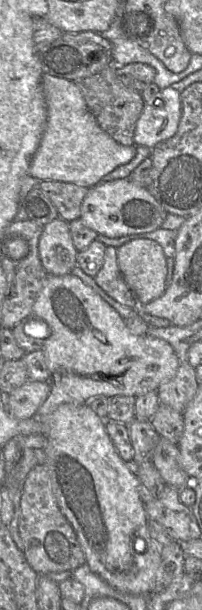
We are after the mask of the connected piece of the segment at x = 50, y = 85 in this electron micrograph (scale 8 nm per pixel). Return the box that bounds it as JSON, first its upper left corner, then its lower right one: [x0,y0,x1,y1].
[28,73,134,188]

